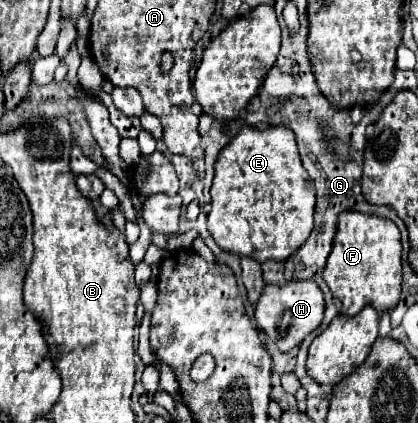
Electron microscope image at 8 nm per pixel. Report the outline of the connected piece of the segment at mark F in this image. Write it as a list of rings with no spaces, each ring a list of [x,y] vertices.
[[[352,210],[340,212],[324,280],[342,302],[342,314],[346,316],[358,314],[364,304],[372,304],[378,312],[394,308],[402,286],[402,242],[398,226],[384,216],[366,216]]]

